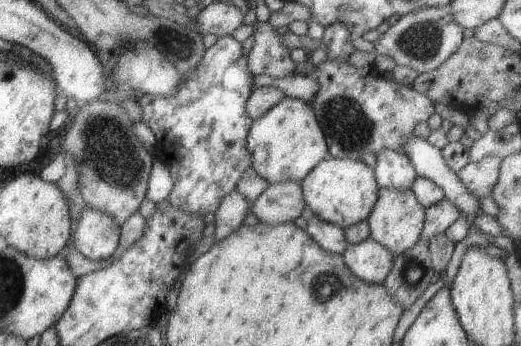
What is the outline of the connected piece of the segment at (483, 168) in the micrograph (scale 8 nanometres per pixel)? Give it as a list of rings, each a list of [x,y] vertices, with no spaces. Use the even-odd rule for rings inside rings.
[[[494,156],[485,157],[479,162],[471,161],[457,173],[457,176],[478,199],[490,197],[499,180],[501,163],[502,158]]]

